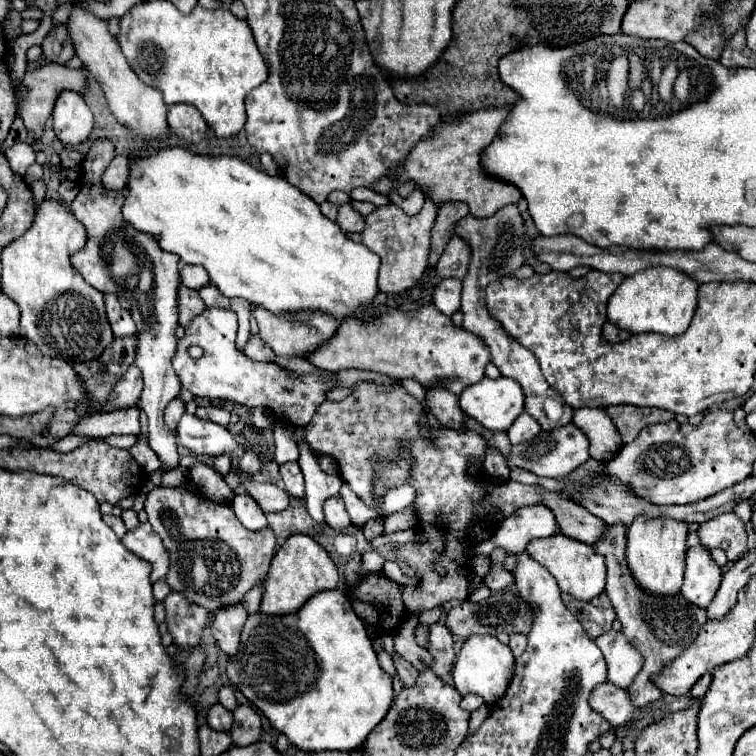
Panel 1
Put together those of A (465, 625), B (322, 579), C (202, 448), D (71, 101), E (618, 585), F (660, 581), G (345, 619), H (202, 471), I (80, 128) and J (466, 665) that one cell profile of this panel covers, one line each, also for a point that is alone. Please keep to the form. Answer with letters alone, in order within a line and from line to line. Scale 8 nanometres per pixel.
A
B
C
D I
E
F
G
H
J

